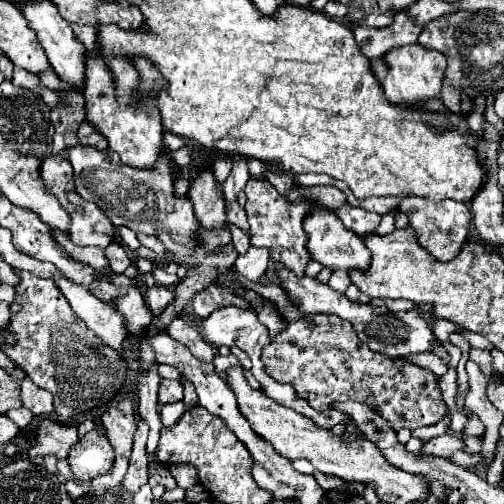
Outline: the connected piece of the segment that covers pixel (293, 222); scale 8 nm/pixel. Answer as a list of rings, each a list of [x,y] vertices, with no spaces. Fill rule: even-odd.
[[[250,178],[244,190],[246,190],[246,196],[248,196],[248,202],[246,202],[244,208],[246,208],[248,224],[250,224],[250,232],[248,232],[250,244],[256,246],[256,248],[268,248],[270,250],[268,268],[258,282],[260,284],[280,284],[278,274],[276,274],[278,264],[292,270],[296,276],[304,276],[306,264],[310,262],[311,256],[305,247],[302,222],[310,214],[312,206],[308,202],[288,202],[266,180]]]

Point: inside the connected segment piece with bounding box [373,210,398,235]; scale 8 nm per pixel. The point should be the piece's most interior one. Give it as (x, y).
(386, 226)

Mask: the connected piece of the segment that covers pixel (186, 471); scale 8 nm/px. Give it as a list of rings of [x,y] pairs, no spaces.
[[[174,464],[170,466],[170,472],[176,478],[178,486],[184,490],[192,488],[198,482],[198,470],[192,464]]]

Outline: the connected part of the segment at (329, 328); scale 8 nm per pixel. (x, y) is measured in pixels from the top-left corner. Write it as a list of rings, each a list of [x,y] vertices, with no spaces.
[[[310,314],[296,322],[286,324],[286,330],[274,338],[272,344],[268,344],[262,350],[262,362],[266,372],[276,382],[288,382],[296,390],[300,398],[304,398],[314,410],[328,410],[336,402],[364,402],[372,410],[376,410],[390,428],[420,428],[420,426],[432,426],[440,422],[448,414],[448,406],[442,398],[442,390],[438,386],[438,376],[432,374],[426,368],[420,368],[418,364],[406,360],[406,358],[390,358],[378,352],[372,352],[364,342],[356,338],[354,328],[350,322],[340,320],[336,316],[326,314]]]

